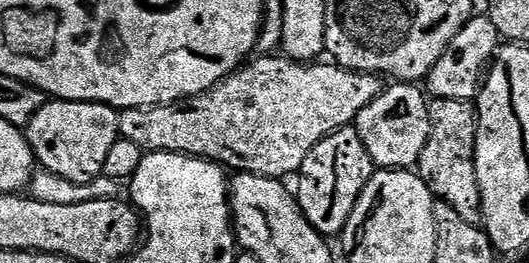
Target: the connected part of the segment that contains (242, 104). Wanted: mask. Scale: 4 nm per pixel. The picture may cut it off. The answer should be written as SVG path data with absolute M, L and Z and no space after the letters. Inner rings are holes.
M287 56L279 57L253 57L214 88L193 98L183 98L180 102L171 102L165 106L122 110L120 136L138 144L138 148L149 154L189 154L192 158L218 162L232 172L281 180L288 180L291 174L292 177L299 175L302 164L306 156L310 156L312 149L327 134L353 125L362 108L378 100L378 96L386 88L386 82L379 74L347 70L345 66L301 64L293 62Z

